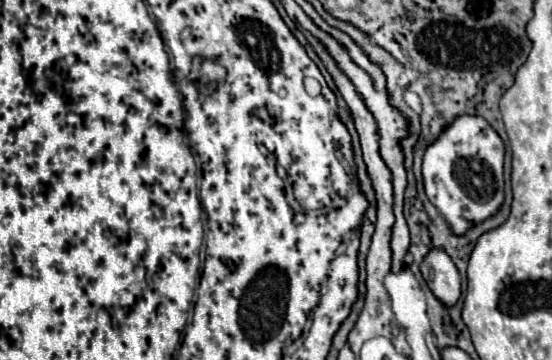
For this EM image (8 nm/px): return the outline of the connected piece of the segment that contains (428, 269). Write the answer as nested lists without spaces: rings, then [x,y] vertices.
[[[430,250],[428,256],[424,258],[420,272],[432,290],[432,294],[444,304],[444,306],[454,306],[462,294],[460,288],[460,274],[456,266],[452,266],[452,260],[444,250]]]

